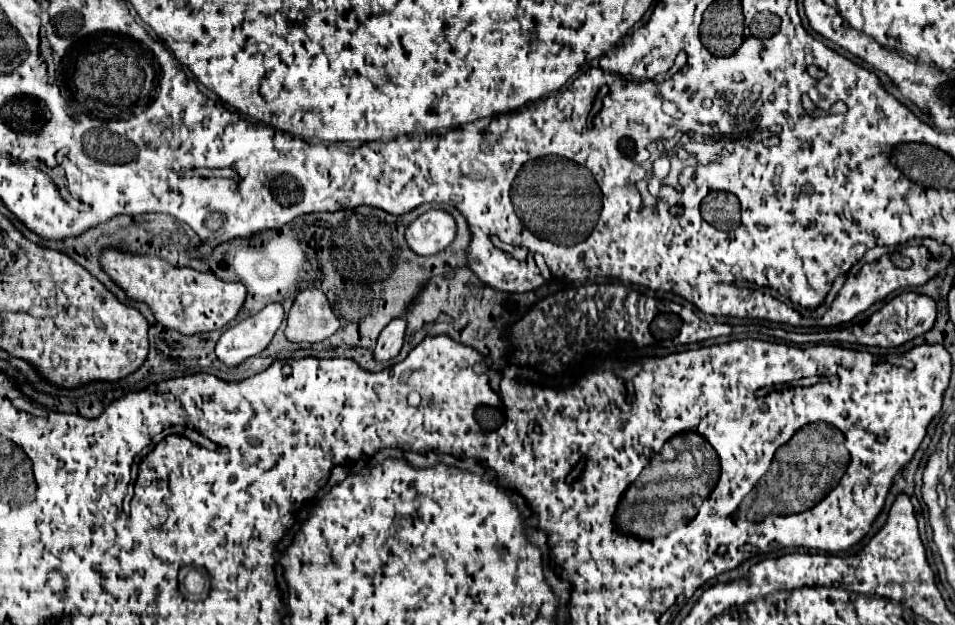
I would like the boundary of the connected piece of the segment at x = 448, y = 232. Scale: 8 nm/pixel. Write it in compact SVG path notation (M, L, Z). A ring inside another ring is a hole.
M431 209L419 215L407 227L407 243L417 255L435 255L449 247L457 235L457 223L451 213Z

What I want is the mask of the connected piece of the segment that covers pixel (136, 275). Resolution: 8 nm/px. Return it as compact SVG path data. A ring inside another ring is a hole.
M105 251L101 255L101 263L109 275L113 275L113 281L125 289L129 297L137 297L145 301L153 313L157 315L157 321L165 325L167 329L175 329L183 335L195 335L195 333L205 333L205 331L219 331L227 327L243 307L247 299L247 289L243 283L225 283L217 279L213 273L197 273L193 269L177 269L161 261L159 257L149 257L149 255L129 255L121 251Z

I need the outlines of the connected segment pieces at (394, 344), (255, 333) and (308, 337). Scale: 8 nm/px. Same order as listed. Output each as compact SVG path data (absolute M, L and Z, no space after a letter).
M401 317L401 319L395 319L391 321L379 335L377 339L377 345L375 345L375 359L377 361L387 361L391 357L395 357L401 347L403 347L403 337L405 337L405 327L407 327L407 321Z
M271 303L257 315L225 329L215 347L217 357L229 367L237 367L247 357L259 355L271 343L275 331L283 323L283 317L283 305Z
M305 289L297 295L285 327L289 341L317 343L331 337L337 329L339 319L319 289Z

